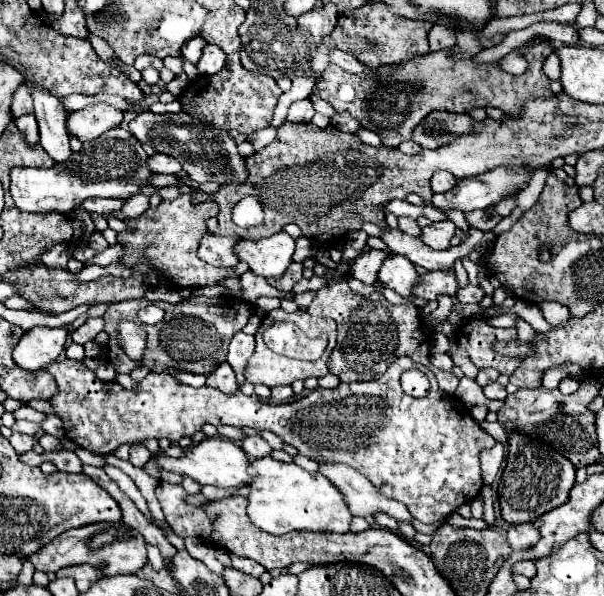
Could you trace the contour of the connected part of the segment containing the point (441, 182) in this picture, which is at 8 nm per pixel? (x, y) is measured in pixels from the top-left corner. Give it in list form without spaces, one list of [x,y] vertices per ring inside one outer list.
[[[437,171],[433,177],[431,177],[431,191],[433,193],[447,193],[449,189],[453,189],[457,183],[457,179],[447,173],[447,171]]]

